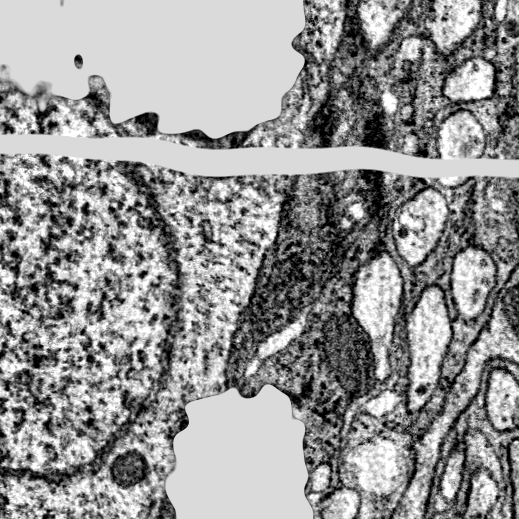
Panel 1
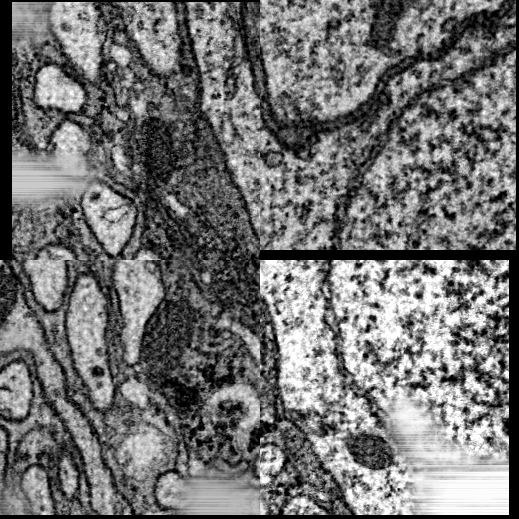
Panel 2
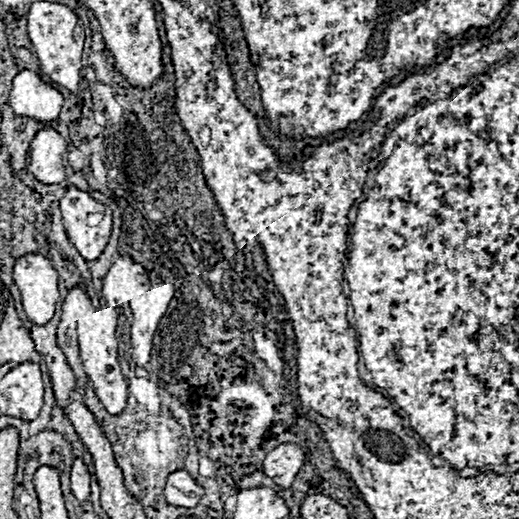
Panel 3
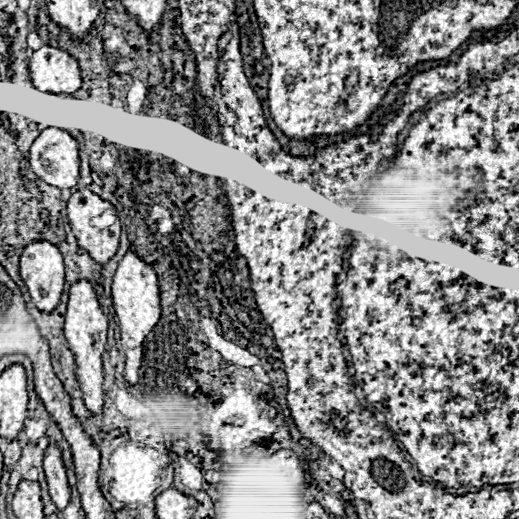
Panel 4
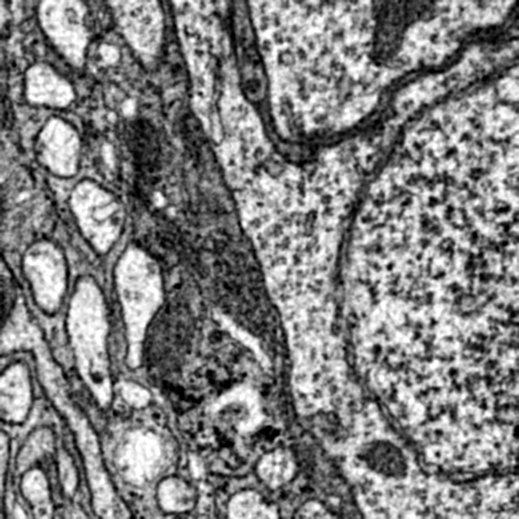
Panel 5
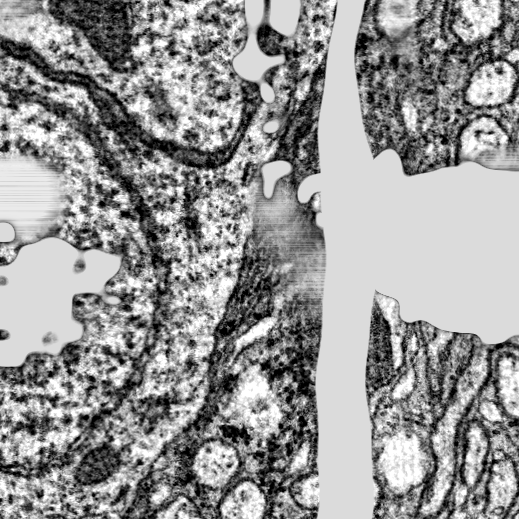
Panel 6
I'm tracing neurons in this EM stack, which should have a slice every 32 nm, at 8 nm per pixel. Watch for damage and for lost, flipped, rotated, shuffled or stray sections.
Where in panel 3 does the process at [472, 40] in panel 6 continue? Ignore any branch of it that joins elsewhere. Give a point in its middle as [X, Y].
[52, 28]

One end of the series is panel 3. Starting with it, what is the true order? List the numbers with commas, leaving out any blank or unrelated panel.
3, 2, 5, 1, 4, 6

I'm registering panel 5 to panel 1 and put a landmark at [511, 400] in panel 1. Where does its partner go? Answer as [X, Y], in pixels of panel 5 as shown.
[6, 391]

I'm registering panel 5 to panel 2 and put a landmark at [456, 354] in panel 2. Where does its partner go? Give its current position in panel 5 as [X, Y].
[466, 359]

